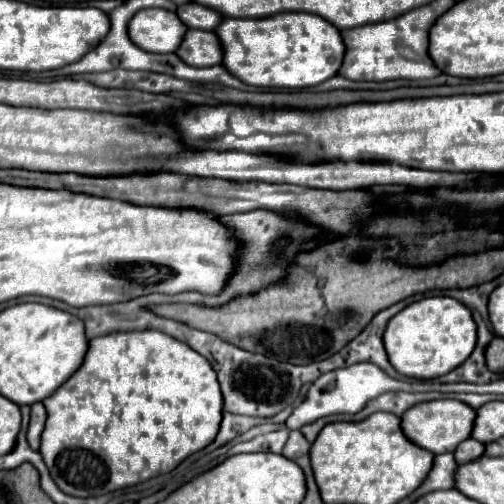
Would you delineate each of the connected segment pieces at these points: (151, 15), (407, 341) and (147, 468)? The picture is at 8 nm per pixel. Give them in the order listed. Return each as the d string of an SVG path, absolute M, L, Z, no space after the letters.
M147 8L139 10L129 22L131 40L149 52L169 54L179 48L183 42L183 34L189 28L183 26L175 12L163 8Z
M429 296L405 306L395 314L385 332L383 346L393 368L409 378L437 378L459 364L463 364L473 352L477 342L477 326L471 318L471 310L449 296Z
M159 330L115 332L115 334L107 334L107 336L89 340L89 350L87 350L87 358L83 360L83 366L67 380L67 384L63 384L63 388L59 388L59 392L55 392L55 396L49 396L43 404L47 408L47 424L43 430L43 440L41 440L39 452L43 454L43 460L49 468L55 484L63 492L67 492L71 496L79 496L79 498L103 496L103 494L147 482L155 476L175 470L185 458L203 450L207 444L211 444L215 440L215 436L219 432L219 424L221 424L221 414L223 414L223 396L221 396L219 382L217 382L217 376L215 376L215 370L211 368L211 364L203 356L199 356L193 348L189 348L187 344L183 344Z

